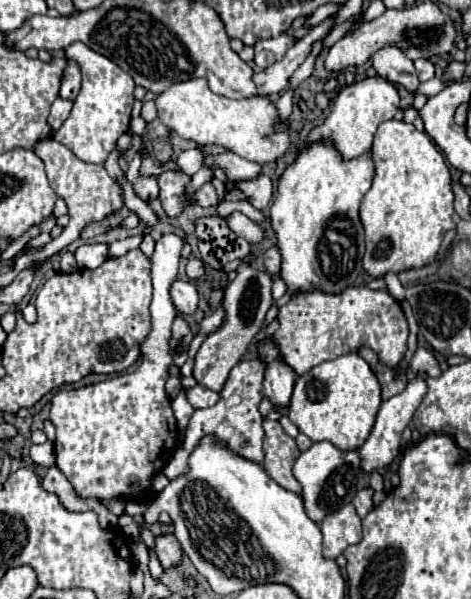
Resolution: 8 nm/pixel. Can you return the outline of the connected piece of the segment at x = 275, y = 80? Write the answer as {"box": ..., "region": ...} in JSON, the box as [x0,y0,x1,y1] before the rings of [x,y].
{"box":[252,18,334,96],"region":[[[326,18],[322,24],[314,26],[302,40],[296,40],[296,44],[286,52],[286,56],[280,62],[268,66],[266,70],[254,72],[252,80],[254,80],[256,88],[258,88],[258,94],[260,96],[270,96],[270,94],[278,94],[280,90],[284,90],[288,86],[288,80],[294,74],[294,70],[308,56],[312,44],[316,40],[324,38],[332,26],[334,26],[334,22],[330,18]]]}

